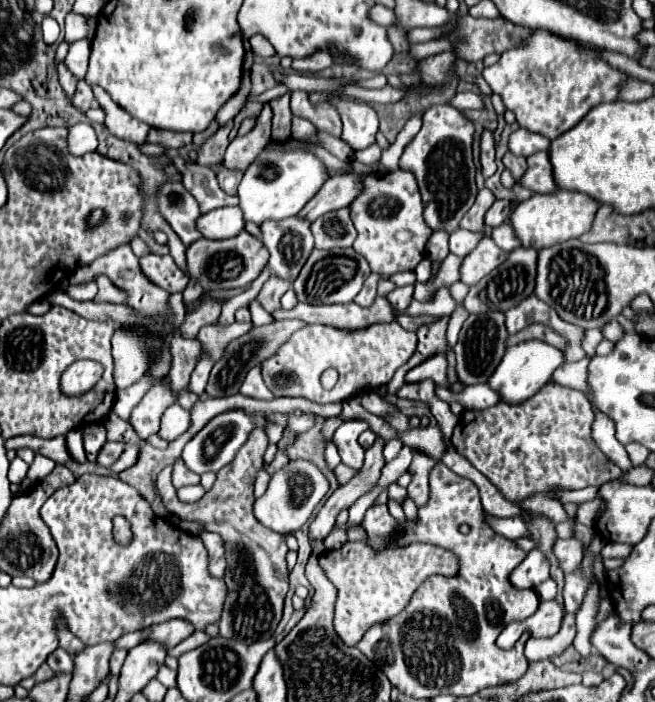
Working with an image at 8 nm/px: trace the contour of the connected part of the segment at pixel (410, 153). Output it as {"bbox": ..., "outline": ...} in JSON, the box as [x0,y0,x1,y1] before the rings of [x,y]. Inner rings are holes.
{"bbox":[400,105,476,233],"outline":[[[434,105],[422,117],[422,129],[404,147],[400,157],[400,169],[414,173],[422,203],[424,219],[432,231],[454,233],[476,199],[474,161],[472,161],[472,133],[474,125],[462,117],[462,113],[450,105]]]}

